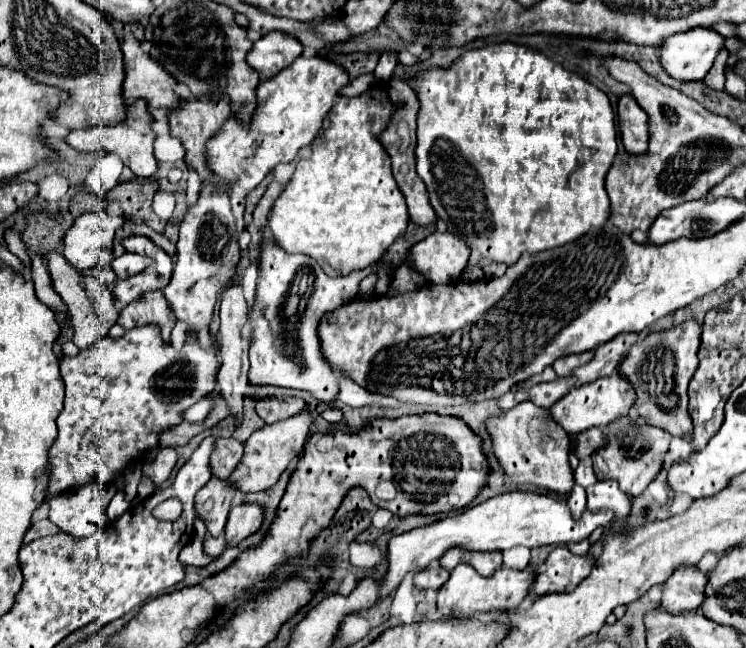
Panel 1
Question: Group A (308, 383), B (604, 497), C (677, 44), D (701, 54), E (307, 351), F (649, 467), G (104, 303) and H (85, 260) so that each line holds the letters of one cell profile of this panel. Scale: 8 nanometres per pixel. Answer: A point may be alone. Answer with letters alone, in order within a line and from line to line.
A E
B
C D
F
G
H

